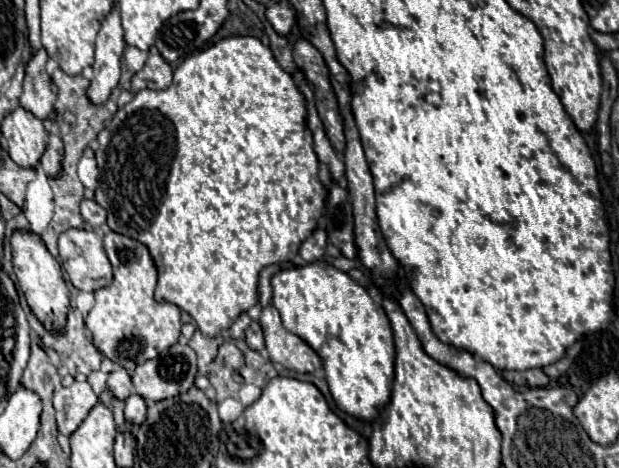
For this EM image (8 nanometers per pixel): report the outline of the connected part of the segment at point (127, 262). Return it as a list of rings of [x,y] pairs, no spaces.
[[[108,233],[104,237],[104,249],[114,267],[114,281],[108,287],[94,291],[96,305],[86,315],[86,327],[92,333],[94,347],[110,361],[120,363],[124,359],[136,365],[159,357],[160,351],[172,347],[180,337],[180,309],[172,303],[156,303],[156,265],[148,249],[130,237]]]

